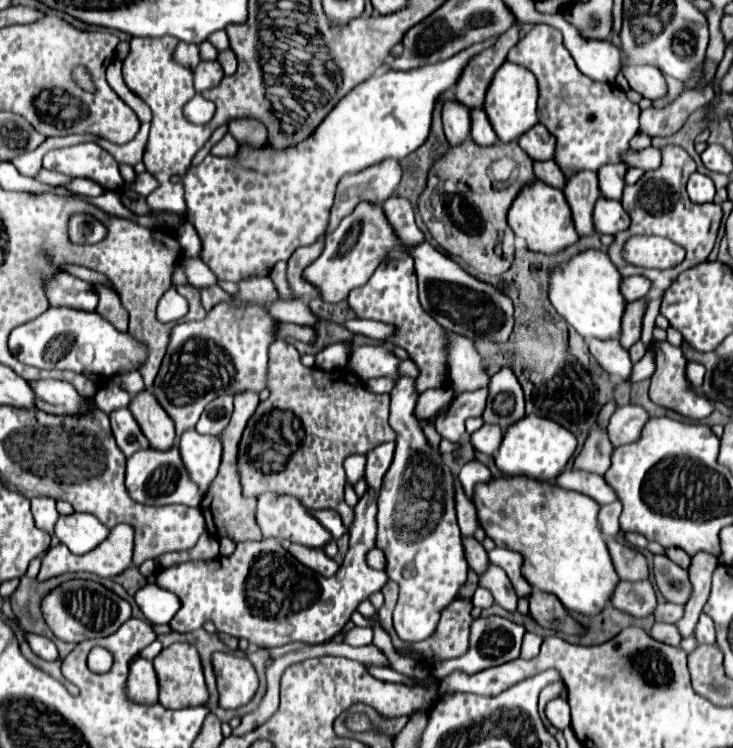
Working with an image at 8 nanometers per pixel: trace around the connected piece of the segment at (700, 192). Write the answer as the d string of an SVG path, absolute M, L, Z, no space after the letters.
M692 173L688 179L688 197L694 203L710 203L714 199L714 183L710 177L702 175L702 173Z

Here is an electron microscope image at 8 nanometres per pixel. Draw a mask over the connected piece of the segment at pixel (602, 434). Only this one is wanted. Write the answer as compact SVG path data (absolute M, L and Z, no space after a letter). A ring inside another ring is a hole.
M598 425L596 429L592 429L592 433L588 433L588 439L586 439L582 451L576 455L574 469L604 475L608 471L608 467L610 467L612 451L614 451L614 447L608 441L606 429L602 429Z

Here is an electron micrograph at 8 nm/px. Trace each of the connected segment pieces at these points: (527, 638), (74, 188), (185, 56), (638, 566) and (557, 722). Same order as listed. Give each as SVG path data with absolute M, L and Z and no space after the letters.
M526 633L526 635L524 635L524 643L522 643L522 653L520 653L520 657L524 657L524 659L536 657L536 653L540 651L540 645L542 645L542 637L538 637L538 635L534 635L534 633Z
M72 179L68 185L64 185L64 189L68 189L70 193L84 193L84 195L104 193L104 189L100 185L96 185L94 181L88 181L88 179Z
M178 43L176 49L174 49L174 53L172 53L172 59L174 59L178 65L184 65L186 69L194 69L194 67L200 63L198 45Z
M606 539L606 545L612 553L612 563L616 565L616 573L622 581L642 581L648 579L648 565L640 551L630 545L618 543L614 539Z
M561 697L556 698L544 709L544 715L546 719L556 727L556 729L566 729L570 727L570 707L568 707L568 702Z

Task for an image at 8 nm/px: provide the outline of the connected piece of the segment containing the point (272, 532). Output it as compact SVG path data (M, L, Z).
M262 493L258 497L258 507L256 507L256 521L262 529L264 537L276 537L278 541L288 539L298 545L308 545L308 547L324 547L332 535L312 517L312 513L296 501L296 497L286 497L280 493Z

